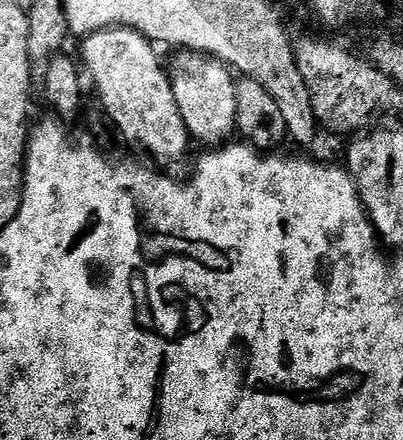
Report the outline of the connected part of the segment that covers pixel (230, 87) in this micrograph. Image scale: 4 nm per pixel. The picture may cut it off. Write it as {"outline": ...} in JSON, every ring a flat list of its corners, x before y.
{"outline":[[184,50,179,53,176,60,176,69,171,69,172,89,174,98,178,98,178,110,182,110,182,118,188,127,188,135,193,141,201,140,204,146,223,146,237,135,238,127,236,115,238,114,238,94,236,93,236,80,234,72,224,61,216,59,202,52]]}

